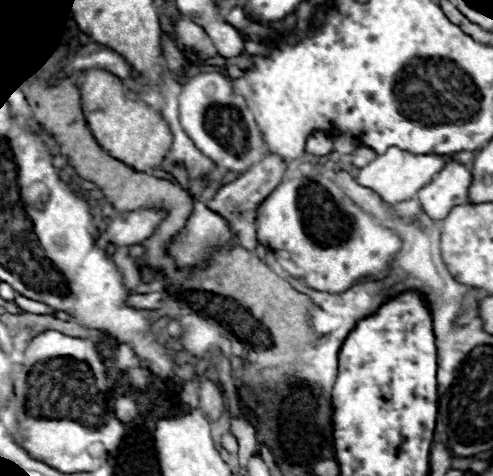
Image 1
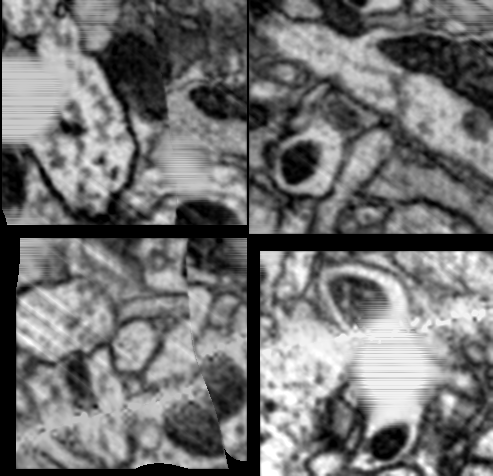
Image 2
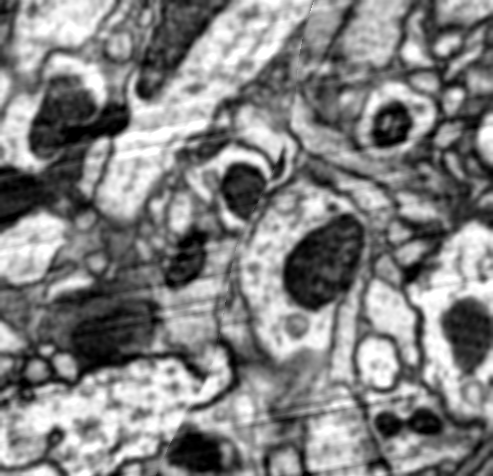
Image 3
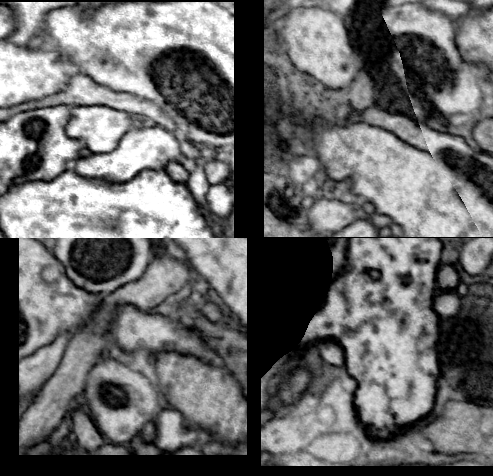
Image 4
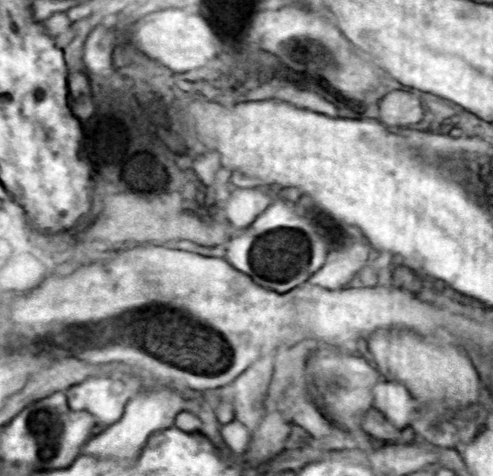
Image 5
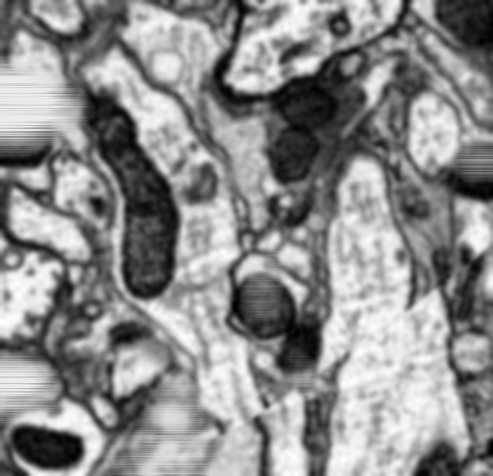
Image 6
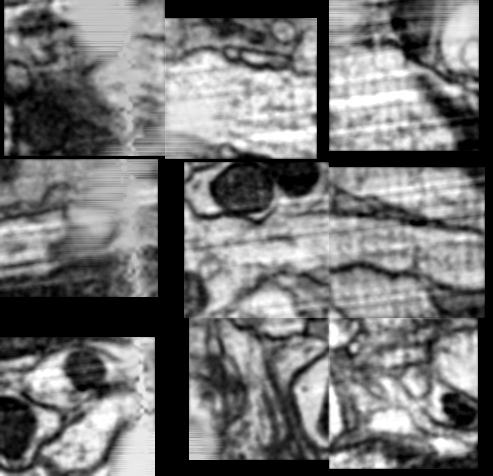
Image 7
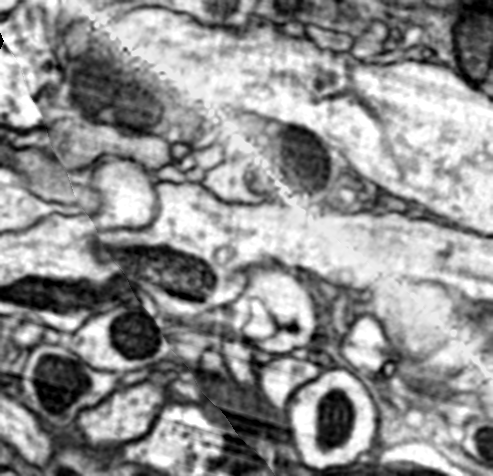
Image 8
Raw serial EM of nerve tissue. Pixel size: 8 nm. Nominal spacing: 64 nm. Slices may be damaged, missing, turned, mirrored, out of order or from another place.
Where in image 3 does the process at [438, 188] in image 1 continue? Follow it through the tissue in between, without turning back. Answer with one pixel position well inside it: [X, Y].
[378, 363]

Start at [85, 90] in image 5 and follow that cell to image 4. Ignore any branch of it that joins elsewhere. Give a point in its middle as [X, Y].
[448, 278]

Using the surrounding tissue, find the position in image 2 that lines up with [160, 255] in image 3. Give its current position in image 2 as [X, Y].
[222, 79]

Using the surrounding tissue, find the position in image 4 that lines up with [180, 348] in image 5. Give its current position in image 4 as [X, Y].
[192, 100]

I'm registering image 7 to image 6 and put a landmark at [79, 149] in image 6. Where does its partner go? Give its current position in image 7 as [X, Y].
[24, 372]

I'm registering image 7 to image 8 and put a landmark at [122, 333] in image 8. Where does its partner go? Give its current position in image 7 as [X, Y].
[69, 368]

